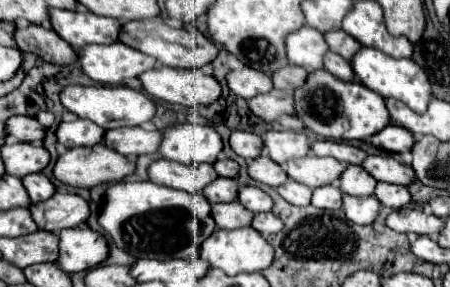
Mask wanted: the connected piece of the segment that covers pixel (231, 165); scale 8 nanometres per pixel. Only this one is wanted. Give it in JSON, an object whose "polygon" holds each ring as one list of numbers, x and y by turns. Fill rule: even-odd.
{"polygon":[[221,158,217,160,215,164,215,170,219,176,227,176,227,178,235,178,239,176,239,164,235,160,229,160,229,158]]}

